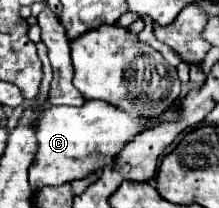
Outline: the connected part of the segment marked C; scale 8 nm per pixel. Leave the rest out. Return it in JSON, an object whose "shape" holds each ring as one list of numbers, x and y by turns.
{"shape":[[86,101,82,107,56,107,48,105,36,113,34,131,38,141,38,151,34,157,34,167,30,167,30,187,38,191,46,185,64,185,74,179,84,179,86,175,100,171,104,165,112,163,120,149,132,141,138,133,160,125,162,121,176,121,178,105,164,111,156,119,130,119,118,107,110,107,104,101]]}

